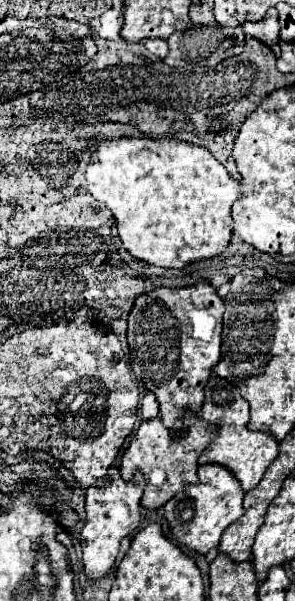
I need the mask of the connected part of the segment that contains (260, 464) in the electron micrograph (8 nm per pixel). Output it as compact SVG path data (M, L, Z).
M212 375L208 379L208 387L204 389L204 405L202 405L200 413L202 413L202 419L206 419L218 427L218 433L216 433L214 441L204 449L198 463L200 465L202 463L220 463L236 475L236 479L240 481L244 491L256 487L260 483L266 467L278 455L276 437L272 437L270 433L260 433L260 431L248 429L250 405L244 401L244 397L236 389L236 385L232 385L230 381L222 379L218 375Z

